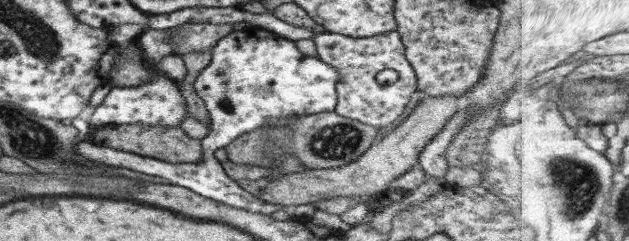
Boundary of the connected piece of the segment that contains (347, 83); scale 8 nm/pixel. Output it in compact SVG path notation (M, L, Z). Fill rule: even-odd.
M397 30L368 38L352 38L338 33L318 33L312 39L316 44L317 57L337 68L341 75L336 85L335 106L335 111L340 116L382 128L382 131L402 117L413 92L418 88L413 66L405 57L405 46ZM386 68L396 70L399 74L393 84L382 85L376 81L376 74Z

